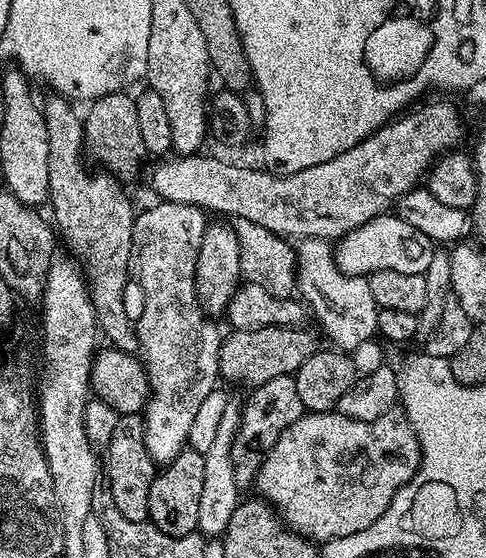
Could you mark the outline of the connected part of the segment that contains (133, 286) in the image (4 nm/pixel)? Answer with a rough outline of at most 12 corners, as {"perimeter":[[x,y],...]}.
{"perimeter":[[140,209],[125,284],[157,464],[220,385],[195,277],[209,218]]}

